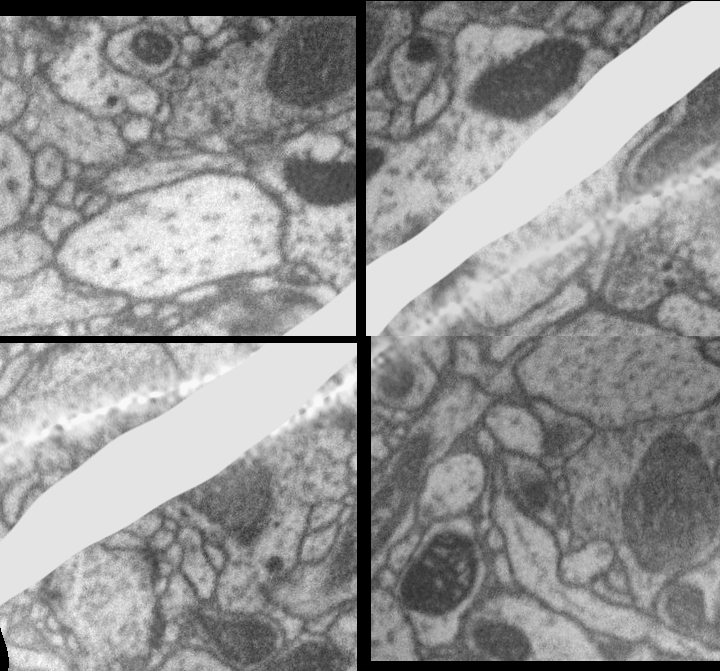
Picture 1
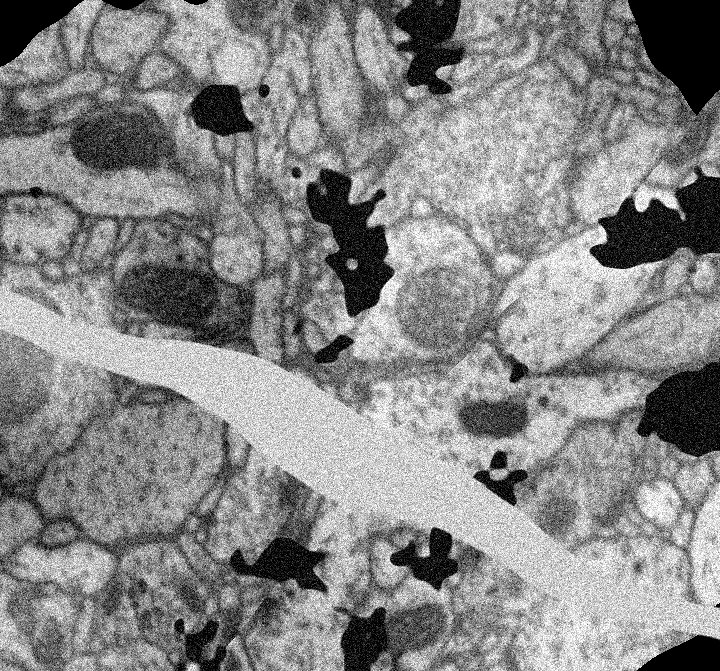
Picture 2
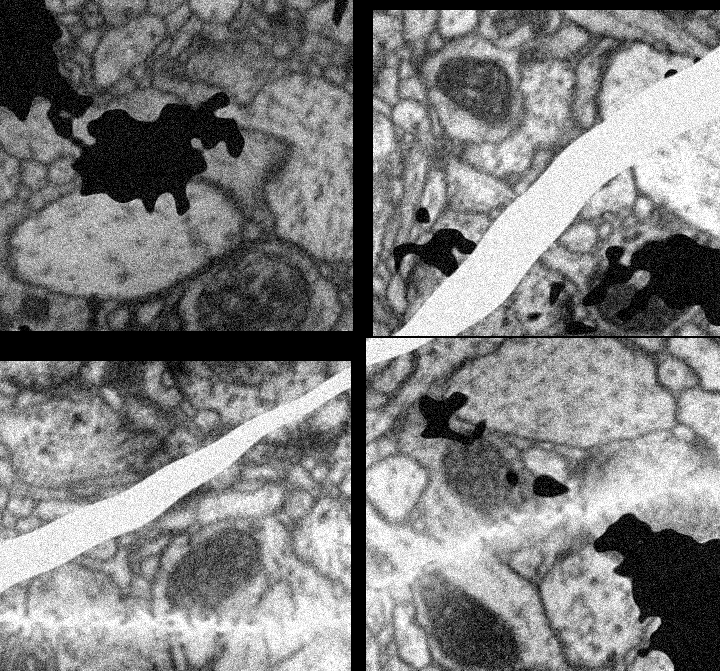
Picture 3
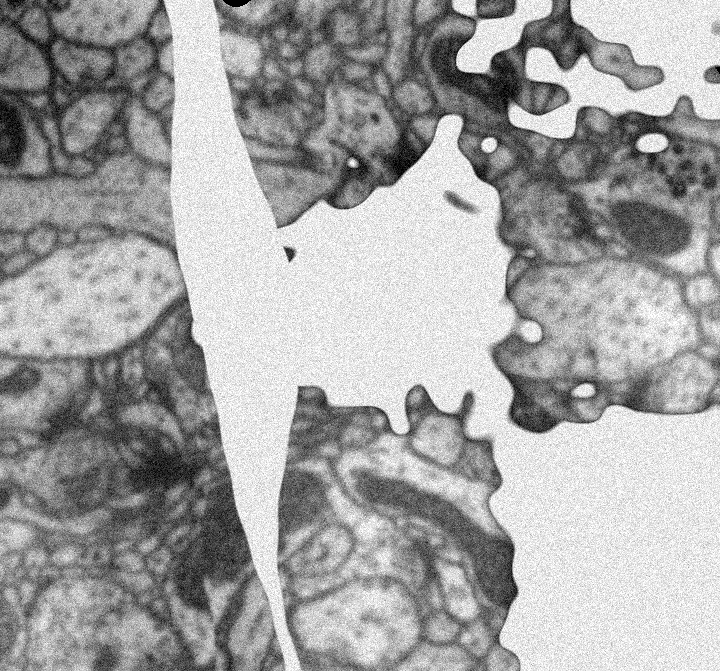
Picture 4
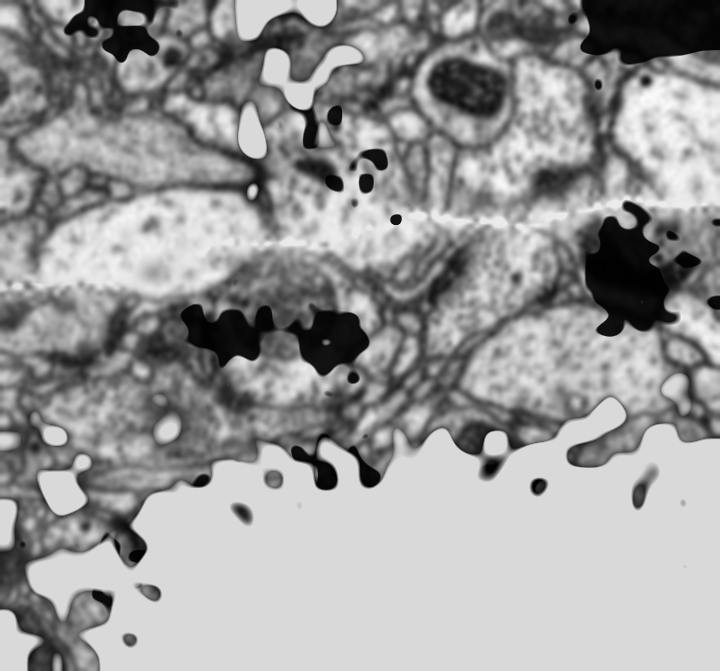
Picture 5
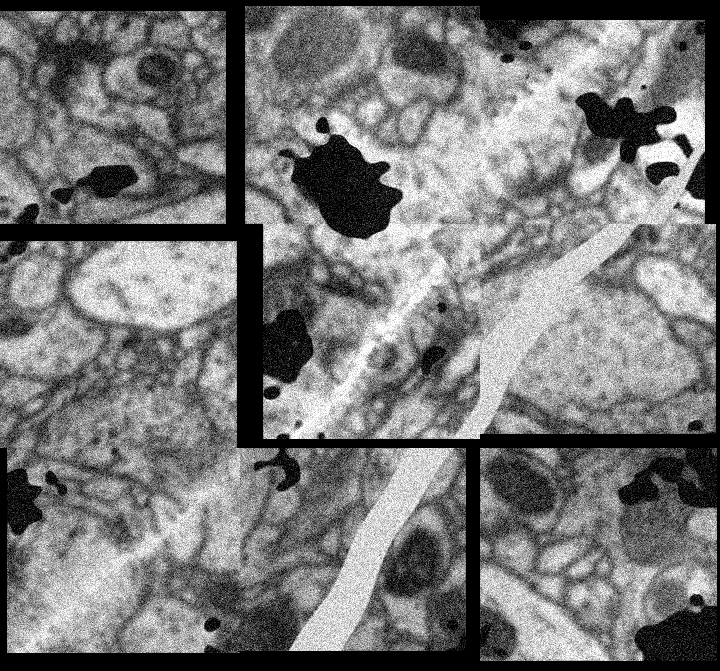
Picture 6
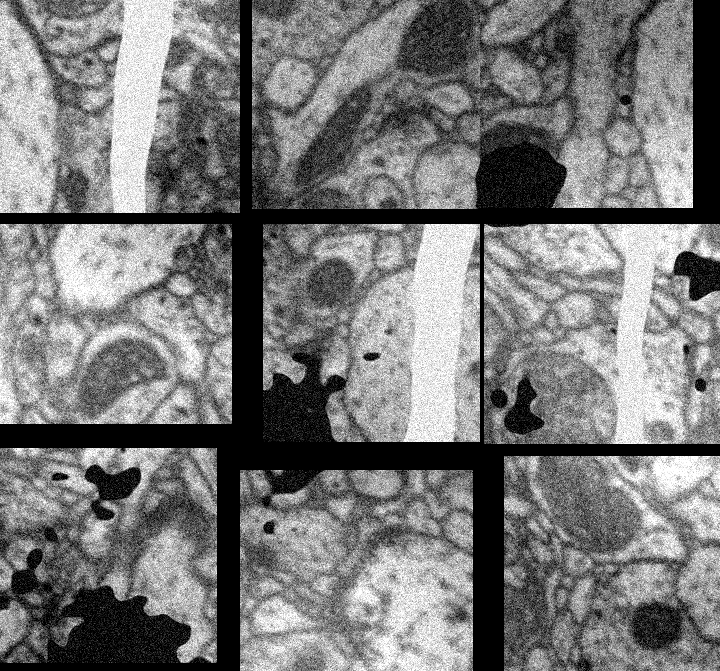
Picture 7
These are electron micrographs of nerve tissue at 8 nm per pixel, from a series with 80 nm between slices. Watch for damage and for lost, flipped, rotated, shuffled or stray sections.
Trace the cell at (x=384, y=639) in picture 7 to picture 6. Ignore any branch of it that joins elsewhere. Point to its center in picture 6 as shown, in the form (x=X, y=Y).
(x=594, y=602)

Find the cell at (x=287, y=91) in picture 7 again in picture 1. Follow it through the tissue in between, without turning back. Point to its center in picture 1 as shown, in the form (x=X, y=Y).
(x=453, y=484)

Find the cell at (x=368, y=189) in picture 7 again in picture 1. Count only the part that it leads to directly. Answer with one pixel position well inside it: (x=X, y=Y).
(x=317, y=545)

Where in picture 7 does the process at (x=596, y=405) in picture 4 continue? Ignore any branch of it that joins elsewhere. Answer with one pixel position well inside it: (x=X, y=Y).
(x=276, y=613)

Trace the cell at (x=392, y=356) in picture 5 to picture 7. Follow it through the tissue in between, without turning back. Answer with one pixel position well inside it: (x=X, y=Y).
(x=577, y=308)

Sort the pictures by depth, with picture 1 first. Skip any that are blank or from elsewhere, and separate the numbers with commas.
1, 6, 2, 5, 3, 4, 7

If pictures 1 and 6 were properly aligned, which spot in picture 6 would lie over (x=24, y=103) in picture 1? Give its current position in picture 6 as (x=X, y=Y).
(x=33, y=128)

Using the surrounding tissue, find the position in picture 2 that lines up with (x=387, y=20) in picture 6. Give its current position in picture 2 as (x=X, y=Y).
(x=471, y=633)

